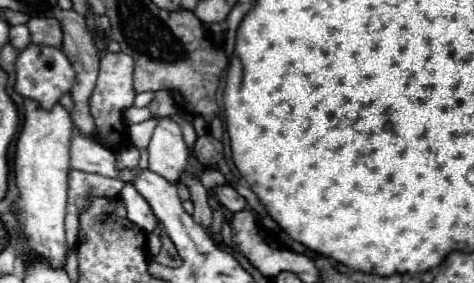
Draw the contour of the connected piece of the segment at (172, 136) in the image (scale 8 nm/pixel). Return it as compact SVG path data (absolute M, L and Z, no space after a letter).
M158 117L152 141L148 145L150 171L168 181L178 181L188 165L188 147L182 139L180 125L170 117Z

